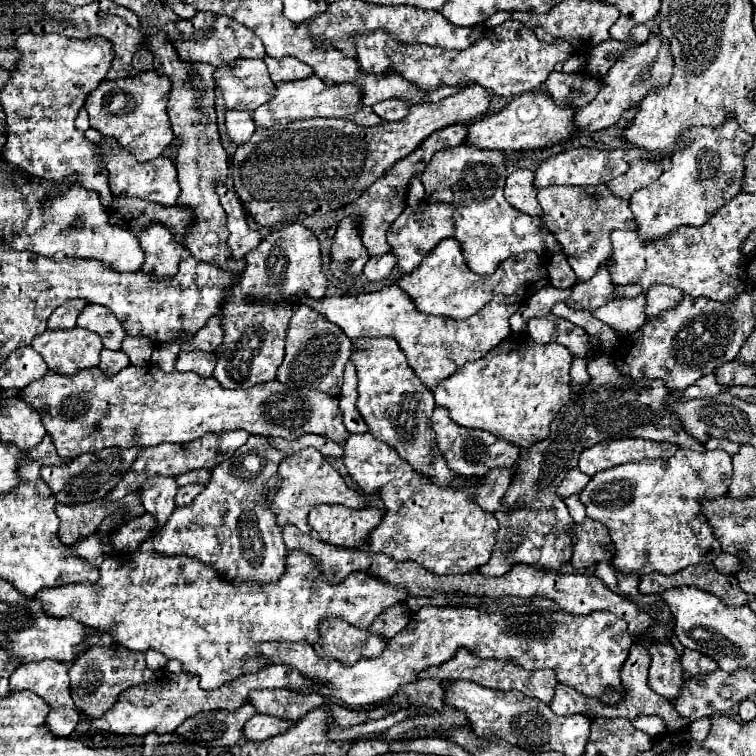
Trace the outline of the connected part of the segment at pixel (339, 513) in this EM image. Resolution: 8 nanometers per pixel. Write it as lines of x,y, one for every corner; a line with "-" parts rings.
320,504
308,514
308,526
322,542
338,548
360,548
368,542
370,530
382,520
382,512
374,506
350,510
336,504

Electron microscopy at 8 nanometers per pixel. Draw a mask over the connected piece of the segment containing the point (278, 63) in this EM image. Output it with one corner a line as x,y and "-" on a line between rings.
264,56
264,62
268,66
270,78
274,84
278,82
290,82
290,80
302,80
312,74
312,68
296,58
284,58
284,60
274,60
270,56

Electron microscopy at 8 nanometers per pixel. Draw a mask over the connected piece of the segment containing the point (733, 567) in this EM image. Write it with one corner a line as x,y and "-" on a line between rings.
722,552
722,554
718,554
718,558
714,560
714,566
716,566
716,570
720,570
722,574
736,574
736,572
740,570
740,560
738,560
736,556
732,556
732,554

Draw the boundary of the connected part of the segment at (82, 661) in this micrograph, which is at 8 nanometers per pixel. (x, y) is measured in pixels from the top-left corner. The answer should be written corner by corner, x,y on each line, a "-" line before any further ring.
118,644
96,646
96,648
82,652
70,666
70,694
80,714
88,722
92,722
100,718
102,714
106,714
116,704
120,692
124,692
126,688
138,686
142,682
148,682
152,676
154,672
146,666
142,652
134,652

